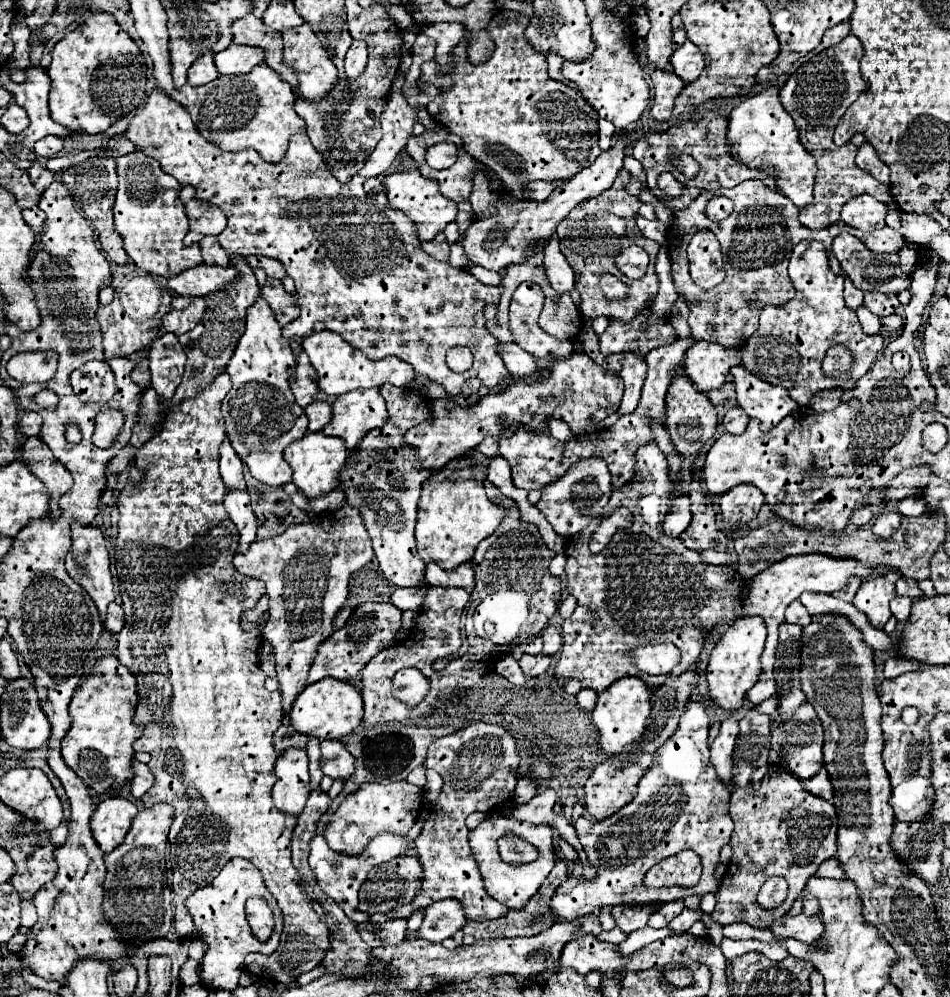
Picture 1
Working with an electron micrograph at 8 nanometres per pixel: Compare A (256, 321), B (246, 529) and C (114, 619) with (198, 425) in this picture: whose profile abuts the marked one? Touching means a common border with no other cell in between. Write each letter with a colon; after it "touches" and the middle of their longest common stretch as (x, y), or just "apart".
A: touches (223, 400)
B: touches (231, 520)
C: touches (124, 618)

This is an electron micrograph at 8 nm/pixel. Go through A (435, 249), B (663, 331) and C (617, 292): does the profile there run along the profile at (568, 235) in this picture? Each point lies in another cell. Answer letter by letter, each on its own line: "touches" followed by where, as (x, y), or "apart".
A: apart
B: touches (629, 320)
C: touches (604, 293)

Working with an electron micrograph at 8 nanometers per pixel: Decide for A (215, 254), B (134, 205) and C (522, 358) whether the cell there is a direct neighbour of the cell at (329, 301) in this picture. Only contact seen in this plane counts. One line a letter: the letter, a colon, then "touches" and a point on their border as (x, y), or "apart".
A: touches (222, 247)
B: touches (161, 168)
C: touches (503, 362)

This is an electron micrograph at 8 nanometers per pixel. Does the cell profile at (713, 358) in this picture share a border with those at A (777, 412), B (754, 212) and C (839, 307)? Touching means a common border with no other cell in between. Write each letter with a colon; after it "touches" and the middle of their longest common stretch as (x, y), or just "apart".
A: touches (731, 368)
B: touches (717, 343)
C: touches (741, 355)

